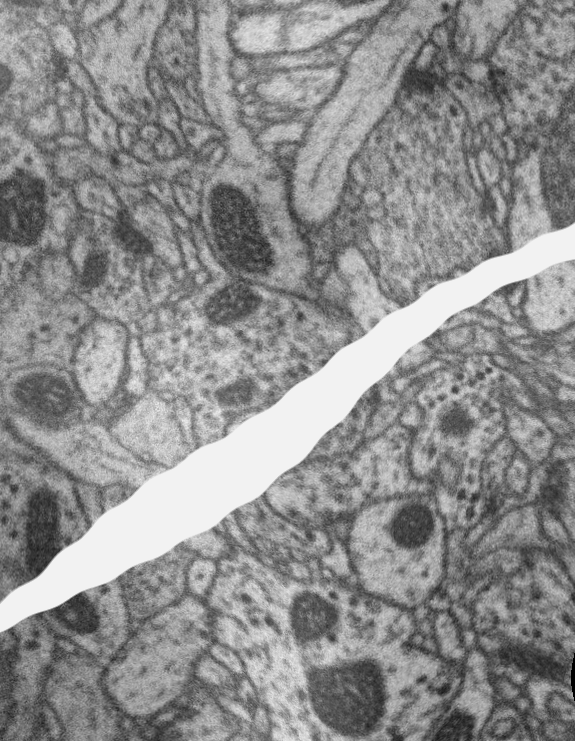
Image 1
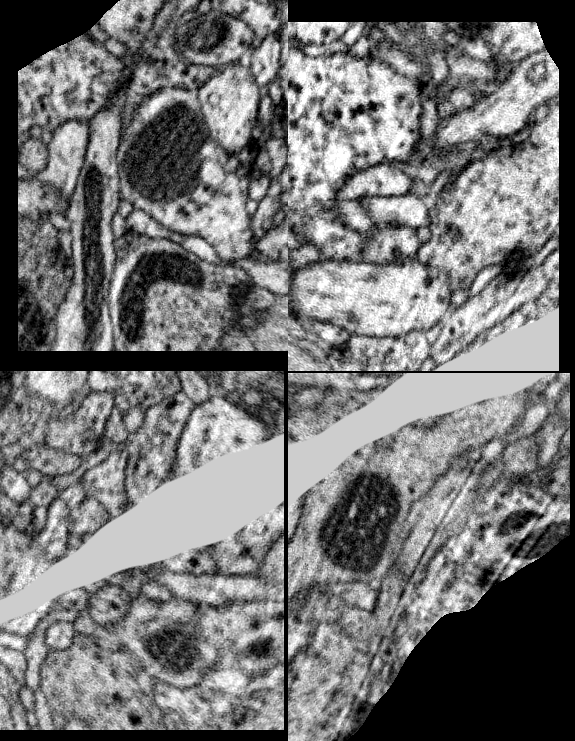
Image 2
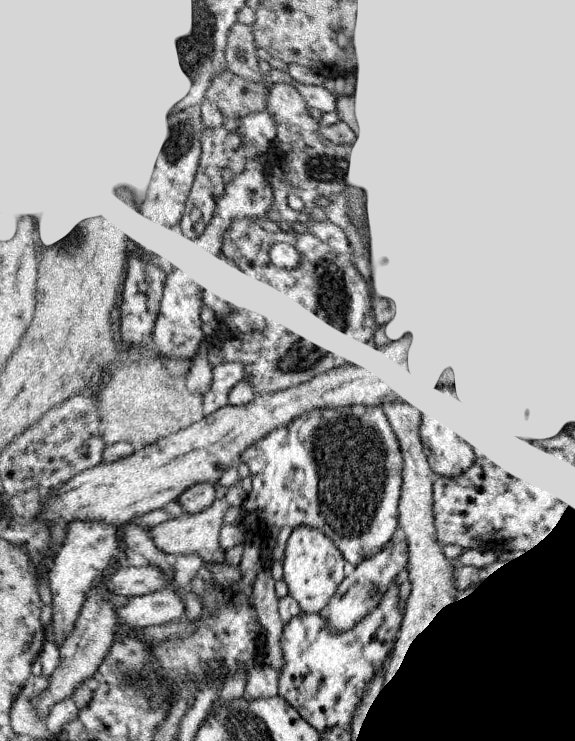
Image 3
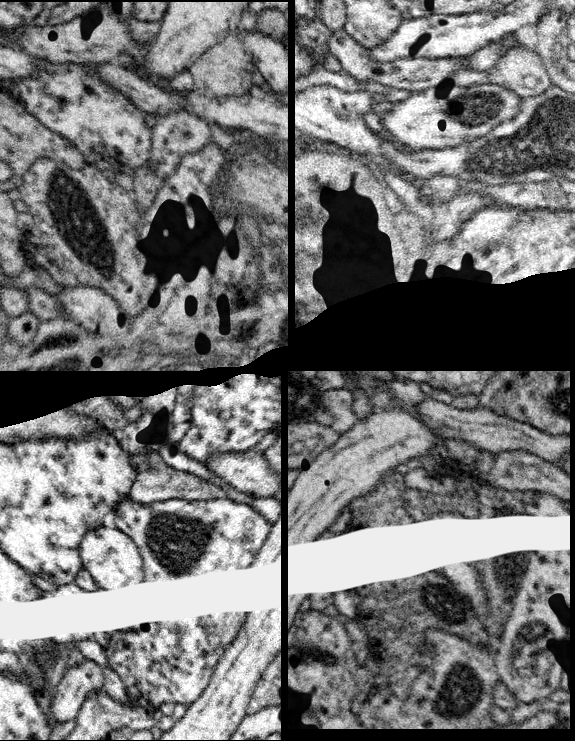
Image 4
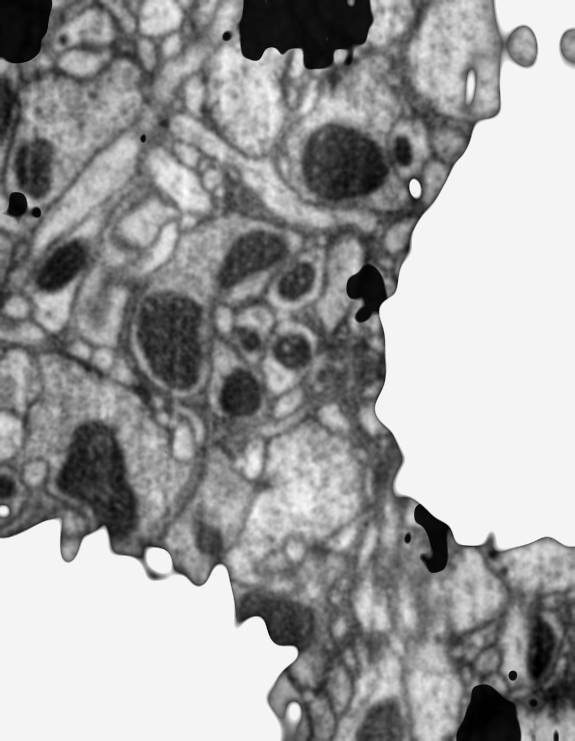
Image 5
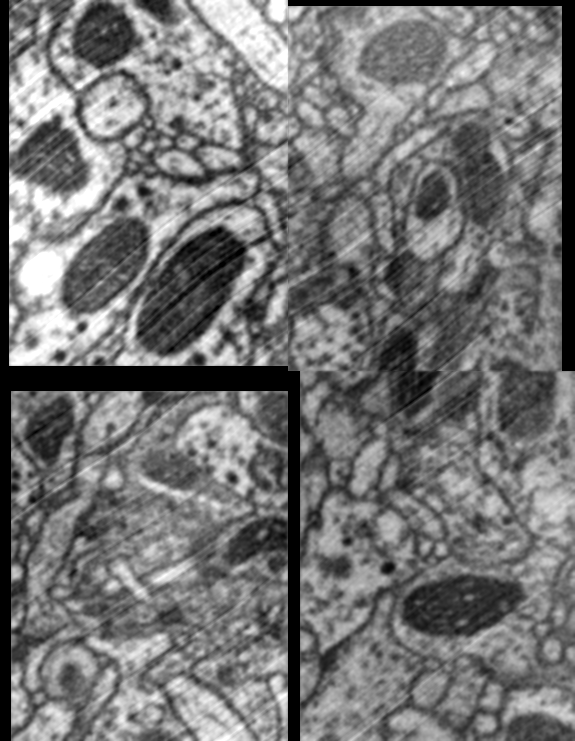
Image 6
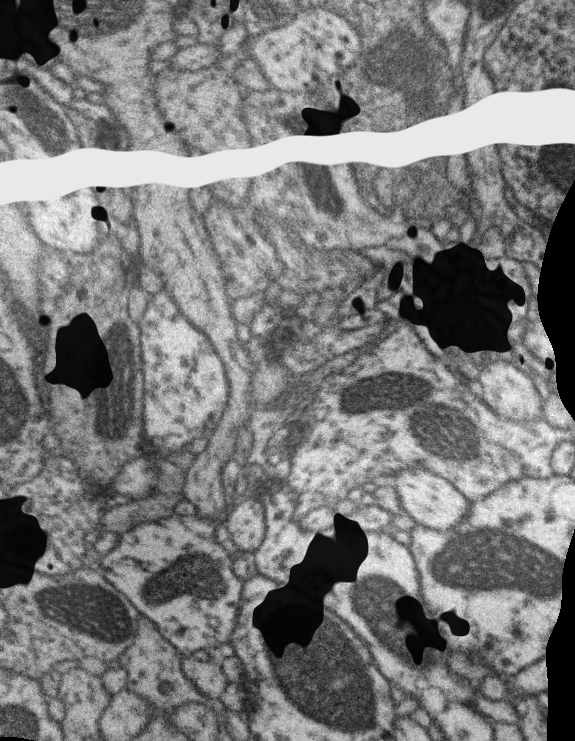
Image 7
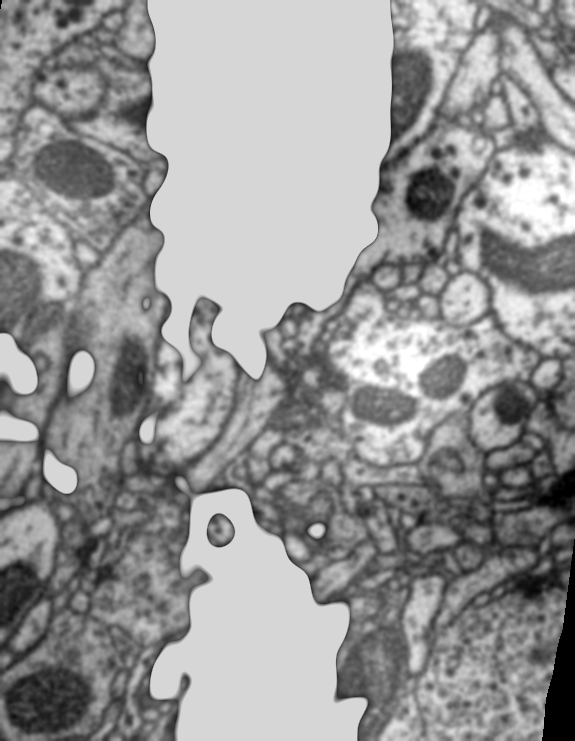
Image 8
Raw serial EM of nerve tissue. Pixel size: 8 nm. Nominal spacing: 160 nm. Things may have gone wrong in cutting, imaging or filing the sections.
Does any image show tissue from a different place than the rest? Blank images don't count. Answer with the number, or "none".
5

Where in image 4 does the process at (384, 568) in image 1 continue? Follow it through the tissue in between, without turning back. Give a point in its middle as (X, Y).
(112, 560)

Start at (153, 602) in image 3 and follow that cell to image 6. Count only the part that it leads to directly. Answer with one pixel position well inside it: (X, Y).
(178, 164)

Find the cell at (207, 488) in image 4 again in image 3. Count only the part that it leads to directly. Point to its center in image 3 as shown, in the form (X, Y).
(353, 599)

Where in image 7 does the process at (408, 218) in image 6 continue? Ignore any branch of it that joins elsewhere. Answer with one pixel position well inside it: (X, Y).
(64, 212)

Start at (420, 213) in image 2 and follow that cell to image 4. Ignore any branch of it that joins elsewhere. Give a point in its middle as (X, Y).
(99, 713)

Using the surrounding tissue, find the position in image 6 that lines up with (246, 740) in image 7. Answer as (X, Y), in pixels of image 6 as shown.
(259, 360)

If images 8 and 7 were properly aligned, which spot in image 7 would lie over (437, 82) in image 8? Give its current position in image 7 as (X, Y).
(367, 696)

